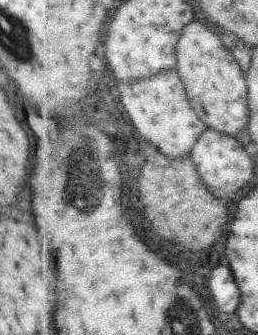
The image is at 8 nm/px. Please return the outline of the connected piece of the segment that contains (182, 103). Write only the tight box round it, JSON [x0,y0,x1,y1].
[122,68,209,160]

